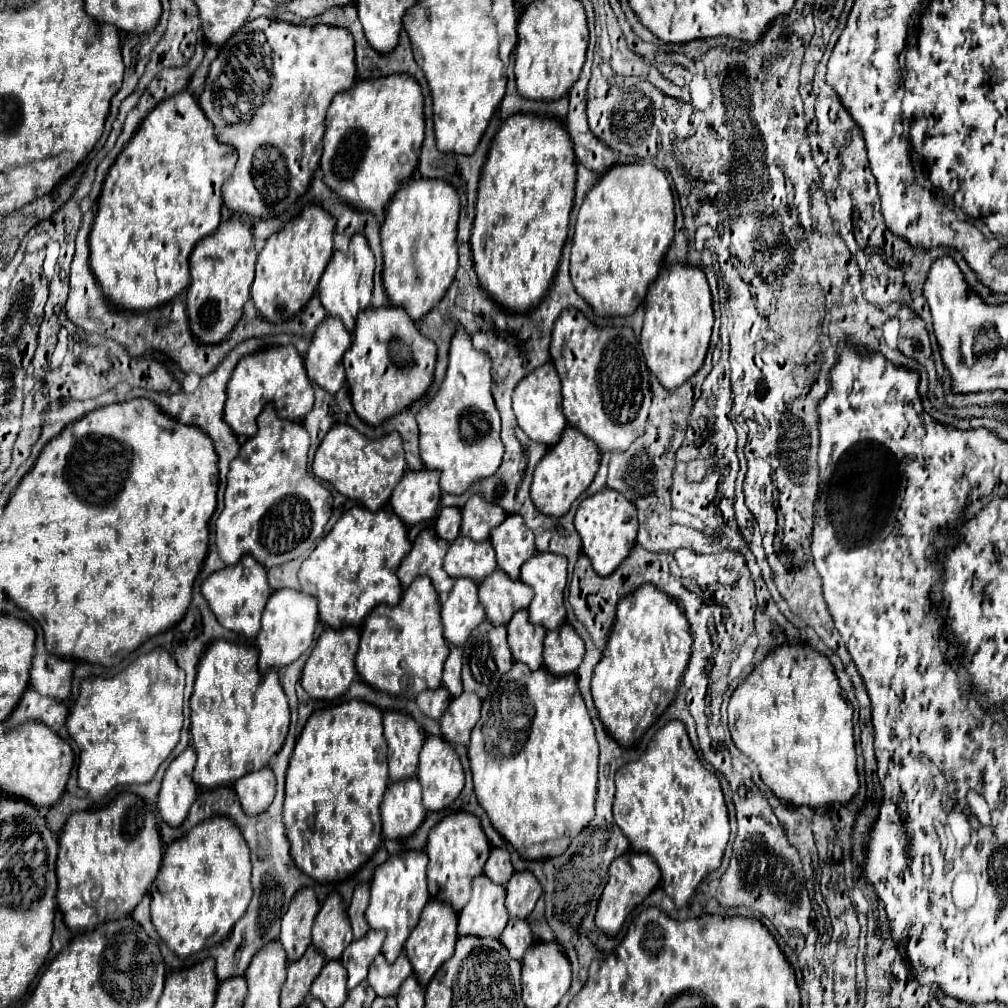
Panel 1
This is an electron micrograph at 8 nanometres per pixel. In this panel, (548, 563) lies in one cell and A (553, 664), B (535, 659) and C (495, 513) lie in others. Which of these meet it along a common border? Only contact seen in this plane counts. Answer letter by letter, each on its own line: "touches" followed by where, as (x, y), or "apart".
A: touches (556, 628)
B: touches (534, 623)
C: apart

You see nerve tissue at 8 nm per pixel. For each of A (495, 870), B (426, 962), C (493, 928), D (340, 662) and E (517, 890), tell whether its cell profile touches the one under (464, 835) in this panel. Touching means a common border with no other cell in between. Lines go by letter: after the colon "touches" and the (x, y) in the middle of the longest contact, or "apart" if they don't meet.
A: touches (486, 860)
B: touches (445, 902)
C: touches (470, 891)
D: apart
E: apart

